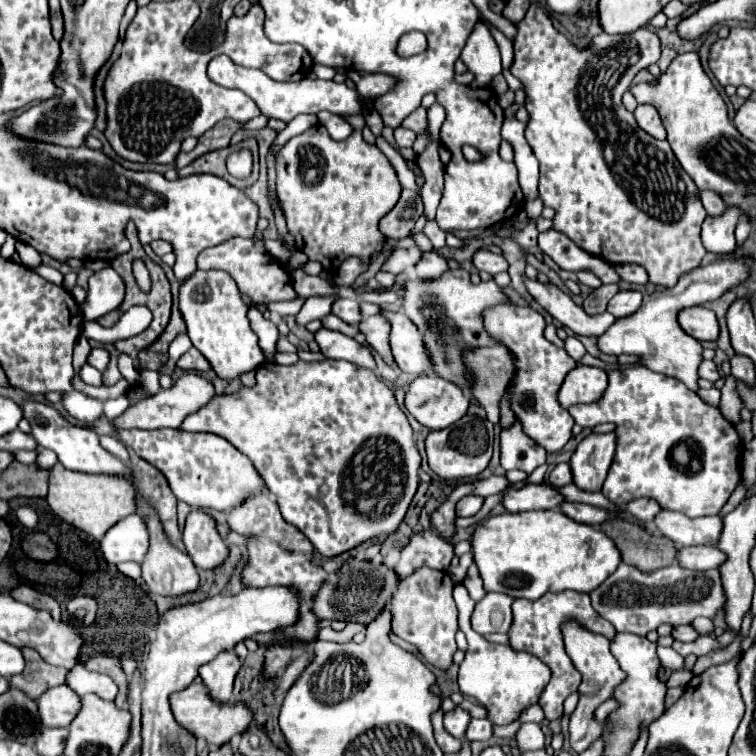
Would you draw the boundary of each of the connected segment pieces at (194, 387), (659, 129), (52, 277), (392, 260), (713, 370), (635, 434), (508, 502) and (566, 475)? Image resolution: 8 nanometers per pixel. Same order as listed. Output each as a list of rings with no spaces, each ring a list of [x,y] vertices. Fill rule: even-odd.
[[[186,372],[186,374],[178,380],[178,384],[174,384],[174,386],[168,388],[168,390],[160,390],[156,396],[146,398],[146,400],[138,402],[136,406],[130,406],[124,414],[120,414],[118,418],[110,420],[110,424],[112,424],[116,430],[118,430],[118,428],[120,428],[120,430],[124,430],[124,428],[128,428],[128,430],[132,430],[132,428],[144,428],[144,430],[154,430],[154,428],[178,428],[178,426],[182,424],[182,420],[184,420],[188,414],[200,410],[200,406],[204,406],[212,396],[214,396],[214,388],[212,388],[212,384],[210,384],[204,376],[200,376],[198,372]]]
[[[640,104],[634,110],[634,118],[636,118],[638,126],[644,132],[648,132],[650,136],[654,136],[658,140],[664,140],[666,138],[666,132],[664,132],[664,126],[660,122],[660,116],[658,116],[656,108],[652,108],[652,104]]]
[[[42,264],[37,268],[31,269],[31,270],[38,273],[40,276],[48,280],[49,282],[58,284],[59,286],[63,285],[62,283],[63,283],[64,276],[59,270],[55,268]]]
[[[398,248],[390,258],[388,258],[388,262],[384,264],[384,268],[382,270],[388,270],[388,272],[392,272],[392,274],[402,274],[402,272],[406,272],[408,268],[412,268],[420,258],[422,258],[422,254],[424,254],[424,250],[420,250],[420,248]]]
[[[703,360],[699,366],[698,374],[701,378],[711,382],[716,382],[720,379],[719,368],[713,360]]]
[[[634,366],[612,370],[608,380],[610,384],[600,400],[568,408],[574,422],[582,428],[604,422],[616,424],[616,454],[602,494],[620,508],[634,498],[652,498],[660,504],[660,508],[682,512],[688,518],[718,514],[742,480],[742,440],[736,428],[720,414],[718,408],[706,404],[696,392],[688,392],[688,388],[672,376],[656,374],[644,366]]]
[[[528,484],[518,490],[508,490],[500,504],[508,512],[526,512],[526,510],[558,510],[564,498],[550,486]]]
[[[558,464],[558,466],[550,472],[548,482],[550,482],[550,484],[556,484],[556,486],[570,484],[570,482],[572,482],[572,476],[570,476],[570,466],[568,466],[568,464]]]

